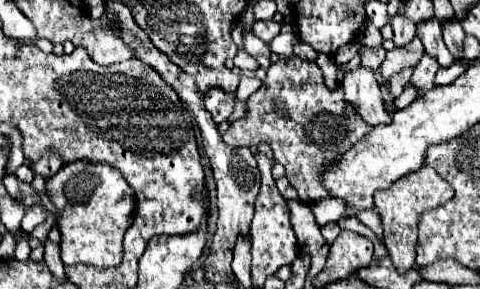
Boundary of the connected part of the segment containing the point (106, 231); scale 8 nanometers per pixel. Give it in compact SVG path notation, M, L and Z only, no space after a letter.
M75 161L47 179L47 195L61 213L57 227L61 231L63 263L85 263L99 269L117 267L123 257L123 235L135 217L135 191L125 177L111 165Z

